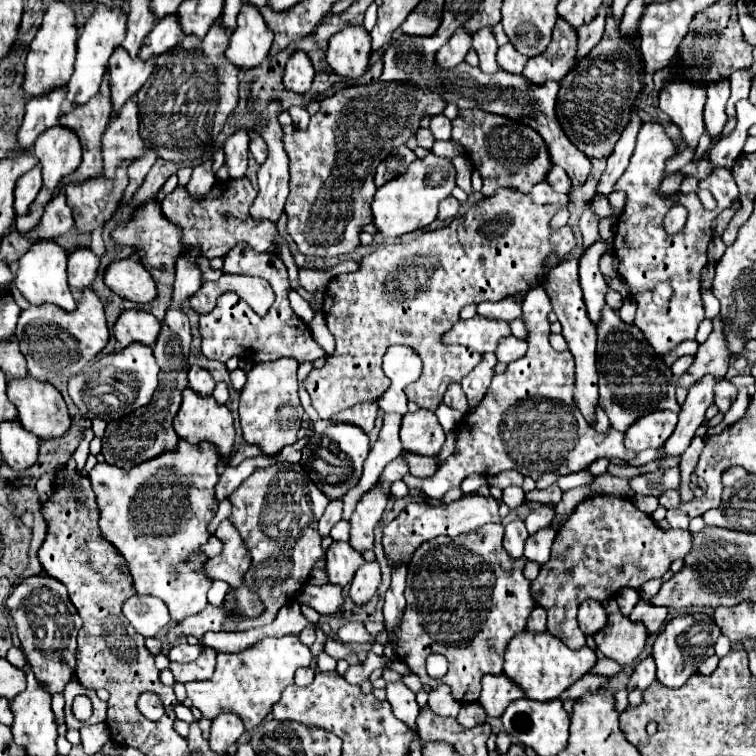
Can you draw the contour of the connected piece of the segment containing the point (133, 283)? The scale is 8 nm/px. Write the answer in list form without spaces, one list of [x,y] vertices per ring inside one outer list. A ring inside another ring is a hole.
[[[136,259],[114,261],[104,275],[104,283],[120,297],[134,303],[152,303],[158,295],[148,269]]]

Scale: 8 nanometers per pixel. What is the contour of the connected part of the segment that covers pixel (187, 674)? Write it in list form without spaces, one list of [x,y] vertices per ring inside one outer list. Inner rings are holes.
[[[206,647],[200,657],[192,663],[170,663],[170,671],[174,673],[176,681],[188,683],[188,681],[198,681],[198,679],[210,679],[212,671],[216,665],[216,651]]]

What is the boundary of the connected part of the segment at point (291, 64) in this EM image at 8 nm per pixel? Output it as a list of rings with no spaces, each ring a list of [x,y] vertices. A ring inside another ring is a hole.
[[[296,51],[286,63],[284,87],[288,91],[294,91],[294,93],[302,95],[310,89],[312,79],[314,79],[314,67],[312,67],[308,55],[304,51]]]

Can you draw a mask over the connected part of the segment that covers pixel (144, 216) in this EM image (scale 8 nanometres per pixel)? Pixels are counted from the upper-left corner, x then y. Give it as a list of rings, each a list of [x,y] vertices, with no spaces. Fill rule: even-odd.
[[[150,201],[148,205],[140,207],[136,217],[128,225],[114,229],[112,235],[118,243],[134,245],[138,249],[138,257],[142,257],[150,267],[164,269],[168,273],[174,271],[174,263],[180,255],[180,231],[176,231],[176,227],[172,227],[172,223],[168,223],[168,219],[164,219],[164,215],[160,215],[158,201]]]

